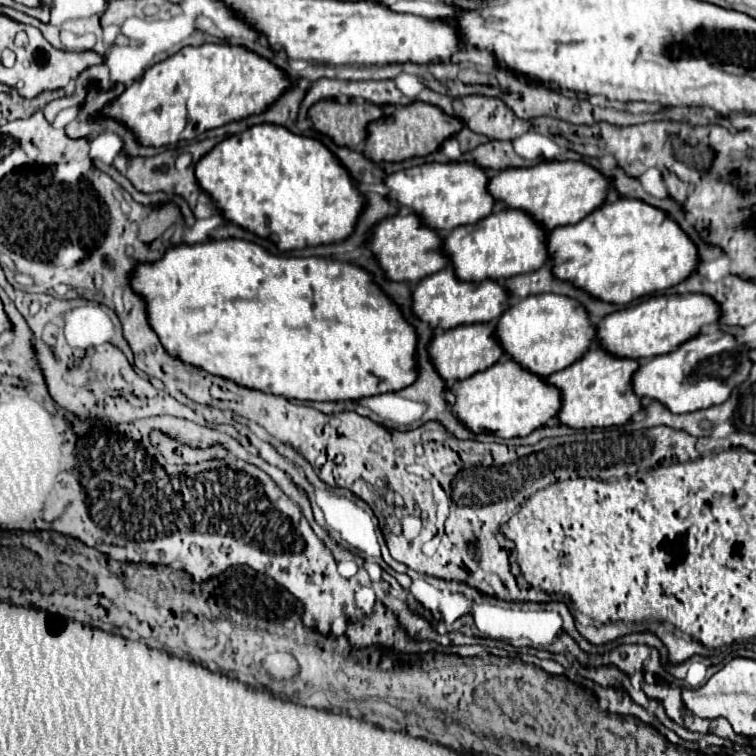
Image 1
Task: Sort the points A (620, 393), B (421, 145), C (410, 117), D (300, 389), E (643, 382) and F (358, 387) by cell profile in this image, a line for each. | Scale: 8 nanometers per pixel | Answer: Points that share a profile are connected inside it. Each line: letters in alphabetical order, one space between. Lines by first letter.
A
B C
D F
E

